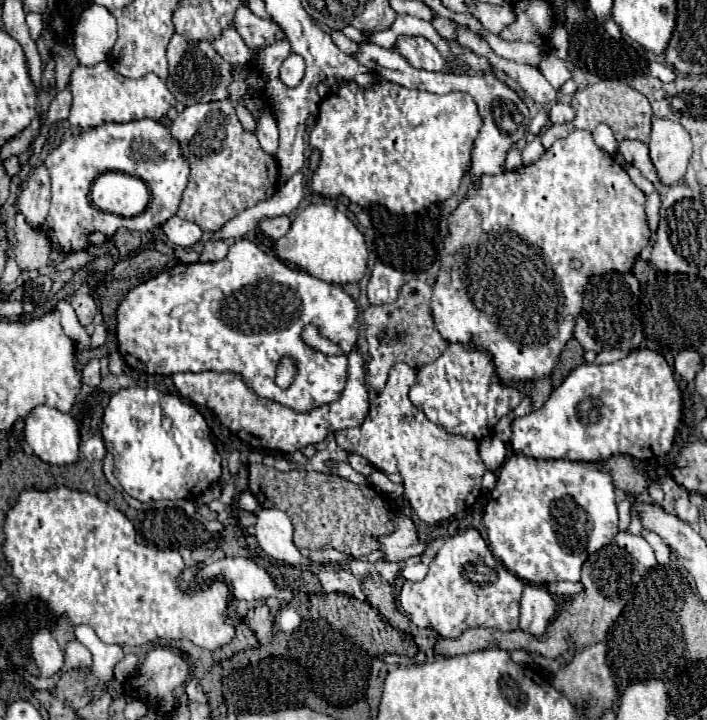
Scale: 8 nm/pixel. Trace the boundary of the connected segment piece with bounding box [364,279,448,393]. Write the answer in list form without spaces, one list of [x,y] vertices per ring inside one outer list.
[[[412,279],[408,281],[400,297],[390,305],[370,305],[364,311],[364,325],[366,325],[366,339],[370,345],[370,361],[368,361],[368,385],[372,391],[380,393],[384,389],[388,371],[394,363],[404,361],[412,369],[418,369],[422,365],[428,365],[436,361],[444,349],[446,341],[436,333],[432,327],[432,315],[430,315],[430,299],[432,299],[432,287],[424,281]]]

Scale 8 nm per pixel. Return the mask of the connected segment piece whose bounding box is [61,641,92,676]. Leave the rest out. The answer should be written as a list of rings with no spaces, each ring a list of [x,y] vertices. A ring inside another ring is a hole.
[[[72,641],[66,647],[66,665],[61,669],[61,676],[67,672],[67,669],[72,669],[72,667],[92,667],[90,651],[78,641]]]

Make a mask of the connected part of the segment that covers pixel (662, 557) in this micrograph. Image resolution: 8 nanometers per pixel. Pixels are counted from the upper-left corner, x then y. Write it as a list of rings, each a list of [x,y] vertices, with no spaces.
[[[642,531],[642,537],[644,537],[644,539],[650,543],[650,547],[654,549],[658,563],[660,563],[660,565],[670,565],[670,549],[668,549],[668,545],[666,545],[656,533],[652,533],[652,531]]]

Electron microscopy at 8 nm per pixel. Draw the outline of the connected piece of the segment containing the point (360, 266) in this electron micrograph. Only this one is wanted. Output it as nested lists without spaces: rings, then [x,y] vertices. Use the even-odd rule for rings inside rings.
[[[308,205],[304,211],[300,211],[294,217],[288,235],[276,241],[276,253],[282,261],[288,261],[328,283],[340,285],[358,283],[368,267],[368,249],[364,235],[342,211],[330,205]]]

